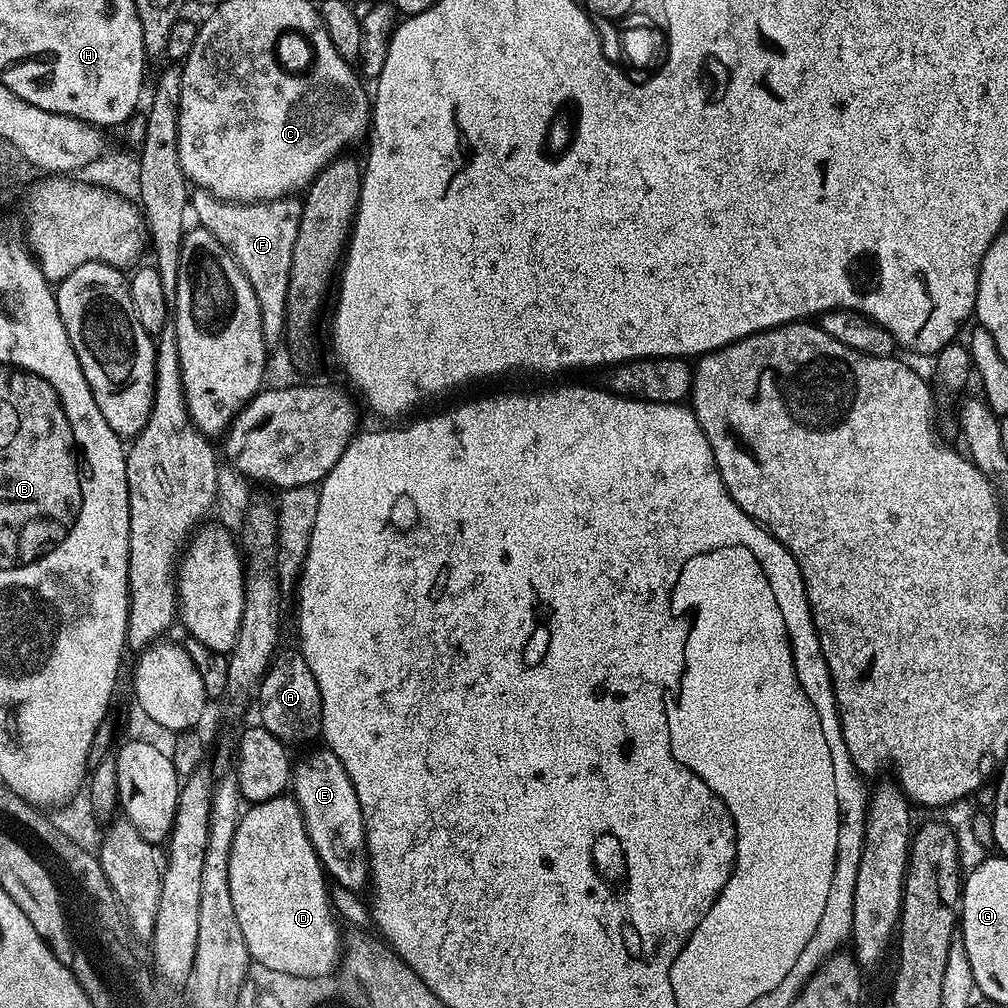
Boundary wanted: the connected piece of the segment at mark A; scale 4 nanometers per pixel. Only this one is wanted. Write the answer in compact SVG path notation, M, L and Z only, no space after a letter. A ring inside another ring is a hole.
M298 650L281 651L268 666L263 680L258 685L260 696L259 723L270 734L274 734L285 745L304 744L321 735L322 698L318 690L318 682L314 682L314 674L310 674L310 666L306 666L304 656Z

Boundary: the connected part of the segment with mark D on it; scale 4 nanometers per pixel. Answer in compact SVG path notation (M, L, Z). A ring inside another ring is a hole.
M288 794L275 796L261 804L251 805L241 815L236 821L234 842L230 846L229 874L234 915L238 918L238 926L242 926L242 938L248 947L249 957L256 964L290 975L322 975L337 967L342 952L340 924L329 900L330 884L325 868L307 836L296 799Z

